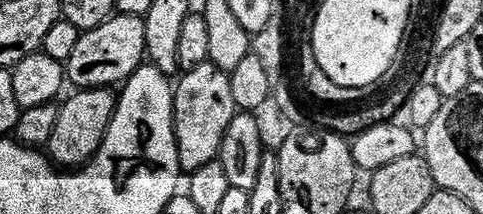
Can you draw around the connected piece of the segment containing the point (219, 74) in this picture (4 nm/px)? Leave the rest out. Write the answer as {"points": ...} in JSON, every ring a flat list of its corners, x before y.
{"points":[[207,61,196,65,196,69,181,72,177,79,172,87,176,157,179,168,189,173,218,158,218,150,224,141,224,129,228,129,228,121,232,121,236,108,232,101,229,74,212,62]]}

